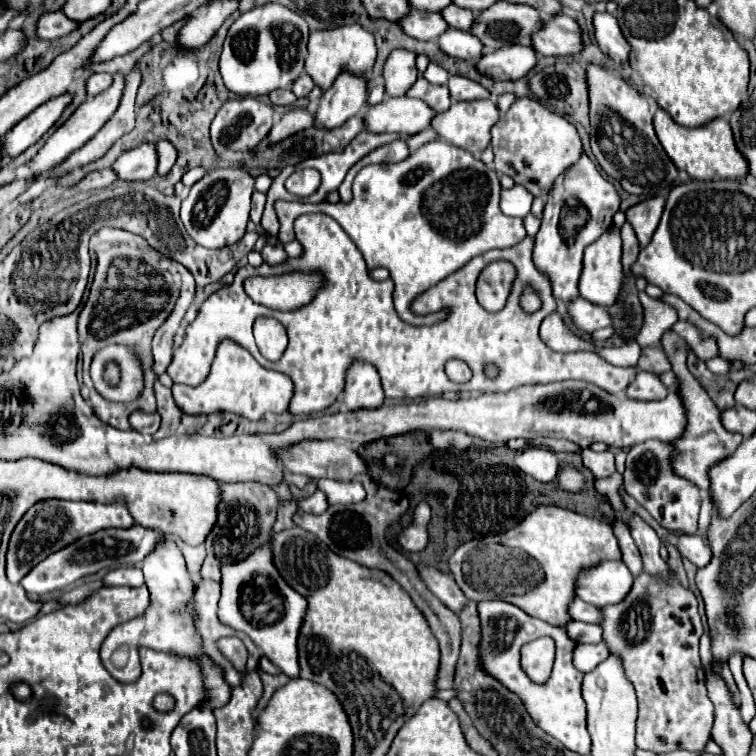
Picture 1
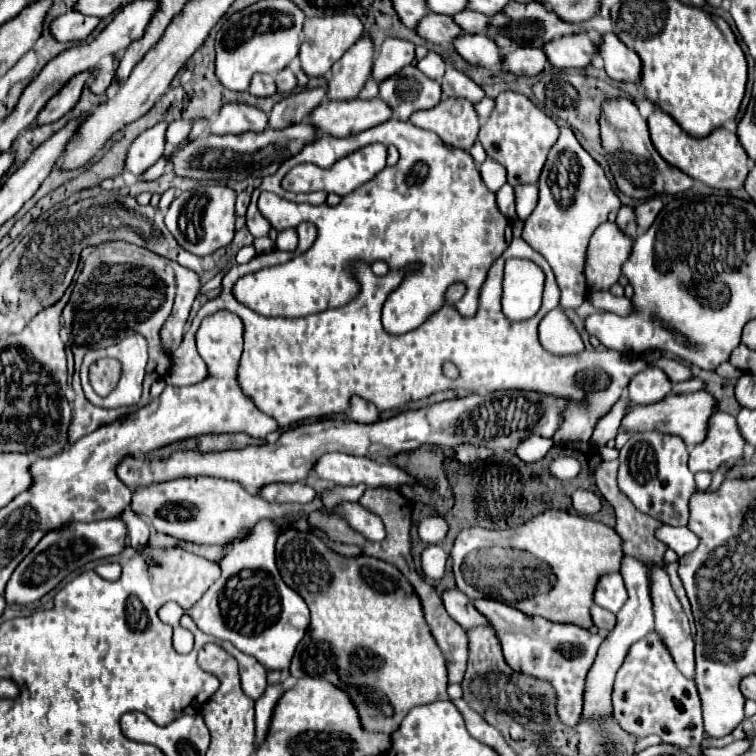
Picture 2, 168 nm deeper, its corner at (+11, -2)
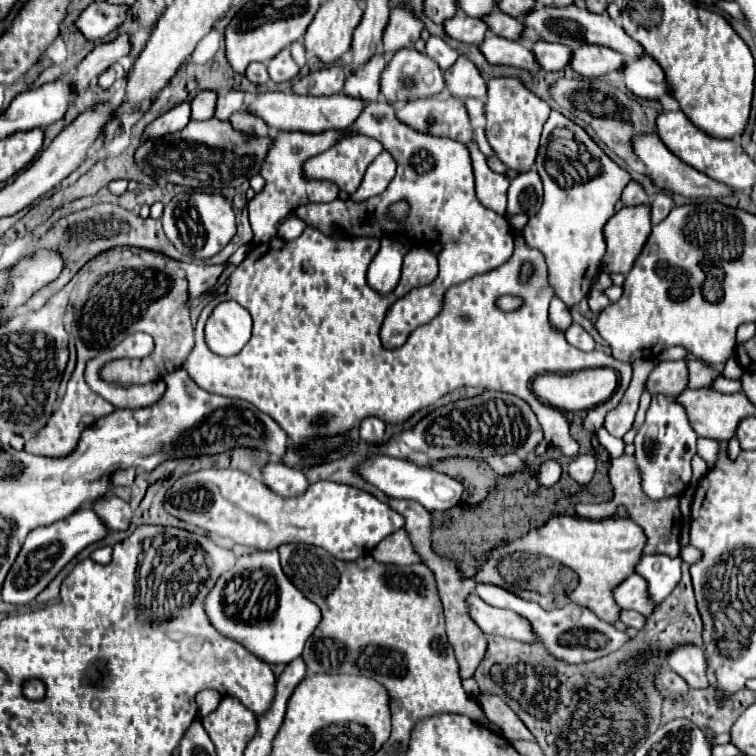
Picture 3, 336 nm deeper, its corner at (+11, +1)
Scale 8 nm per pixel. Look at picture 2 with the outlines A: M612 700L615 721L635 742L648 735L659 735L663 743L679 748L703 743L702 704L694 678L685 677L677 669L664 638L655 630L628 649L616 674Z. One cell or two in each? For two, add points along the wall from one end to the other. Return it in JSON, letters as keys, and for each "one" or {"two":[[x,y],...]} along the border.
{"A":"one"}

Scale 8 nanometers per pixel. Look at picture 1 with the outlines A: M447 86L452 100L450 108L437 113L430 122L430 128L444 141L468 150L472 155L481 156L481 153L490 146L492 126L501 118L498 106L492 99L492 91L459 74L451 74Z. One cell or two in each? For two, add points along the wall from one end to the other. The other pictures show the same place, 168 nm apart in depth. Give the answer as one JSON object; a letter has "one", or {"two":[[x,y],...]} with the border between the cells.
{"A":{"two":[[491,98],[471,100],[452,101]]}}

